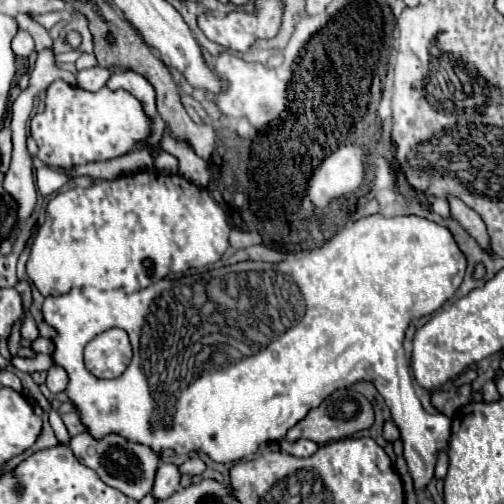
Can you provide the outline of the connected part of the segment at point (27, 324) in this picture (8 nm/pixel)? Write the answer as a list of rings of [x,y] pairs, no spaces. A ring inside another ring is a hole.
[[[25,313],[25,321],[23,321],[23,325],[21,325],[21,337],[23,337],[25,341],[35,341],[35,339],[39,339],[39,331],[37,331],[37,325],[35,325],[31,313]]]

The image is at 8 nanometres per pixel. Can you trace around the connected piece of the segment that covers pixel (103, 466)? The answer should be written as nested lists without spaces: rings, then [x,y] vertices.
[[[87,431],[85,433],[79,433],[71,439],[71,451],[75,453],[75,457],[89,469],[93,469],[99,479],[113,487],[113,489],[119,489],[121,493],[125,493],[127,497],[133,497],[133,499],[143,499],[147,493],[153,491],[153,481],[155,481],[155,473],[157,473],[157,467],[159,467],[159,455],[147,447],[147,445],[141,445],[141,443],[135,443],[135,441],[127,441],[125,437],[121,435],[105,435],[103,439],[95,439],[91,437]]]

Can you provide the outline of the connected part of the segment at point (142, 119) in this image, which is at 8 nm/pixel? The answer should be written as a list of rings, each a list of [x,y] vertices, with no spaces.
[[[57,79],[47,87],[47,97],[45,97],[45,111],[37,113],[31,119],[31,137],[37,141],[39,145],[39,153],[37,157],[53,169],[71,169],[77,165],[85,165],[89,161],[107,161],[107,159],[115,159],[119,155],[125,155],[133,149],[141,149],[145,147],[145,141],[151,133],[151,119],[143,109],[143,103],[133,97],[129,91],[125,89],[109,89],[103,87],[95,93],[85,91],[81,87],[71,87],[67,81]]]

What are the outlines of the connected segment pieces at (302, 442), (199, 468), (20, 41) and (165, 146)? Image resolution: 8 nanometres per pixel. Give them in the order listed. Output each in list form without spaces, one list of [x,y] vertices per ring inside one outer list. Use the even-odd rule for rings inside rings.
[[[281,439],[281,441],[277,441],[277,445],[279,445],[279,449],[287,451],[287,453],[291,453],[295,457],[311,457],[317,451],[317,445],[313,441],[309,441],[309,439],[297,439],[293,443],[287,441],[287,439]]]
[[[193,455],[191,459],[187,459],[187,461],[179,467],[179,471],[181,471],[181,473],[189,473],[189,475],[199,475],[199,473],[205,471],[205,463],[203,463],[203,459],[199,459],[197,455]]]
[[[19,31],[13,39],[13,53],[17,57],[29,57],[29,53],[33,51],[33,39],[27,31]]]
[[[167,129],[157,147],[159,147],[161,151],[167,151],[167,153],[175,155],[175,157],[179,159],[181,175],[183,175],[185,179],[191,179],[195,185],[207,187],[207,183],[209,183],[209,167],[207,167],[207,161],[203,161],[203,159],[193,151],[193,147],[191,147],[187,141],[181,141],[181,139],[173,137],[173,133]]]

